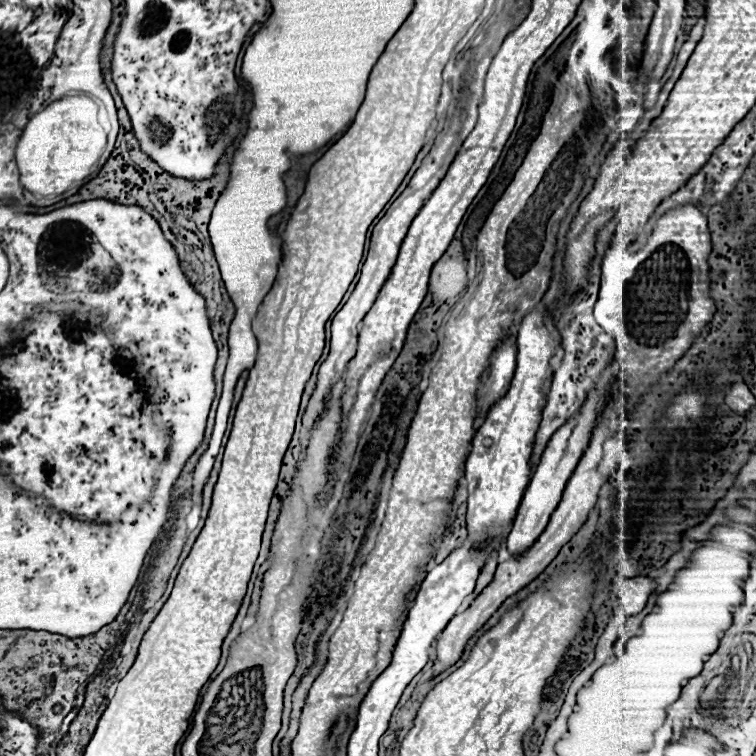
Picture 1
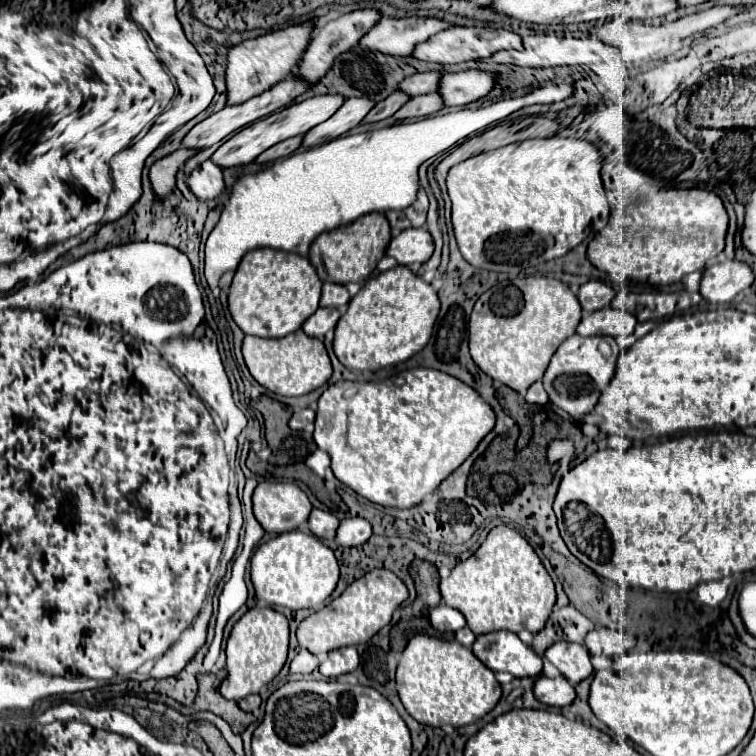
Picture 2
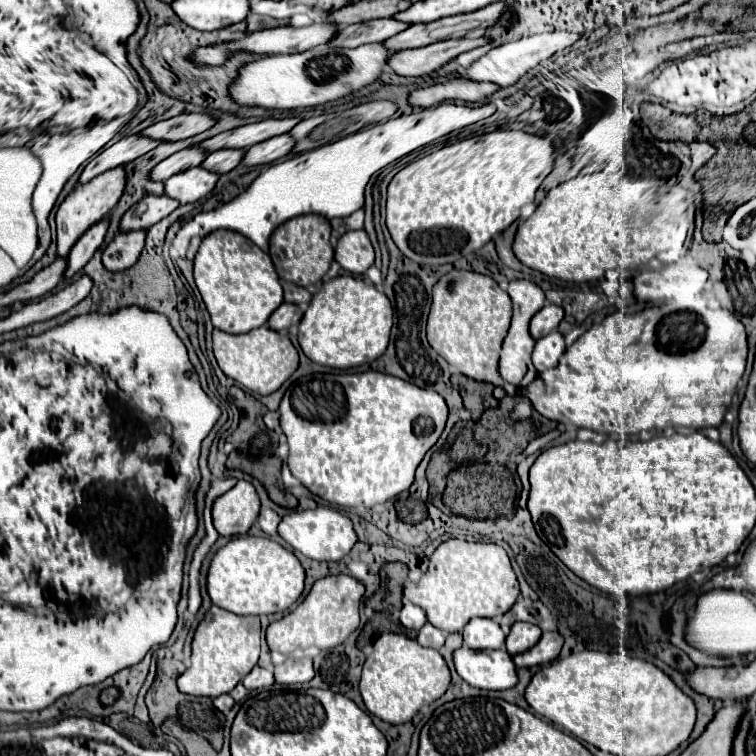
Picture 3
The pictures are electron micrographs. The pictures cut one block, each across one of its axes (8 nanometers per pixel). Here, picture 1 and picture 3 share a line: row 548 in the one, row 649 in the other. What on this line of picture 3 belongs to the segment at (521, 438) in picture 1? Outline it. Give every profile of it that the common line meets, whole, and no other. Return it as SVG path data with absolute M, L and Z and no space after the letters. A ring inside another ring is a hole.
M488 618L470 620L464 626L462 636L464 636L464 644L474 650L486 650L486 648L496 650L504 644L504 638L506 638L500 624L496 624L494 620L488 620Z

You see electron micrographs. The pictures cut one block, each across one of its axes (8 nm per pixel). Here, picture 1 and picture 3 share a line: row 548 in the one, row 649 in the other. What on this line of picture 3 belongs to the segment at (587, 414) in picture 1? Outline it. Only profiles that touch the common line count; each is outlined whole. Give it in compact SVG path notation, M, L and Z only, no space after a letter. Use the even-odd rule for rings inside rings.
M516 622L512 628L510 628L510 634L506 636L506 648L508 648L508 654L514 656L514 654L522 654L526 652L528 648L532 648L538 638L540 638L540 630L538 626L530 626L530 622Z

